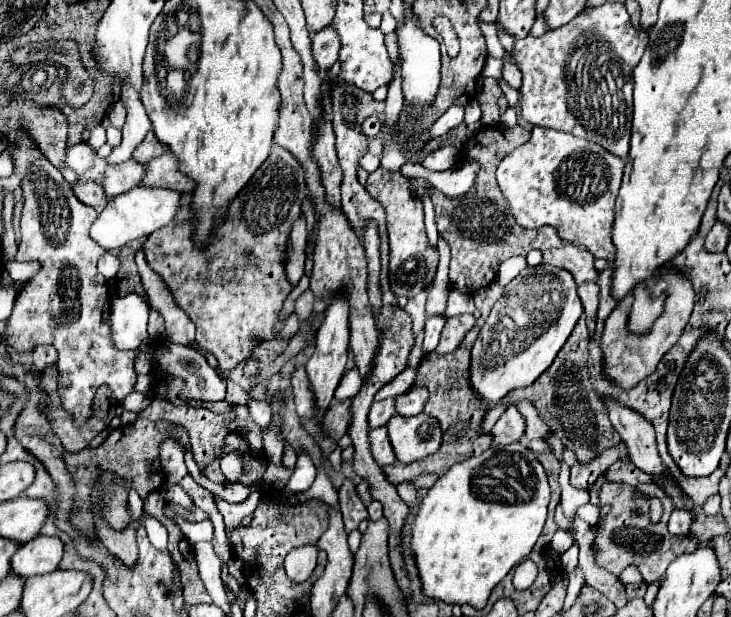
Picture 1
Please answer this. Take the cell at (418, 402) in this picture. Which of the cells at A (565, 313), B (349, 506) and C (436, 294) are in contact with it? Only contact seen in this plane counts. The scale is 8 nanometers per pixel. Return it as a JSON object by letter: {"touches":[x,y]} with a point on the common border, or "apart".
{"A":"apart","B":"apart","C":"apart"}

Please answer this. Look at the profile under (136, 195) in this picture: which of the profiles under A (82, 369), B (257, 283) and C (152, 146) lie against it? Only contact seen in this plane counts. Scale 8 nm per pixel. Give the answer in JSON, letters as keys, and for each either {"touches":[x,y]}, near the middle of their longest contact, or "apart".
{"A":{"touches":[92,238]},"B":{"touches":[160,228]},"C":"apart"}

